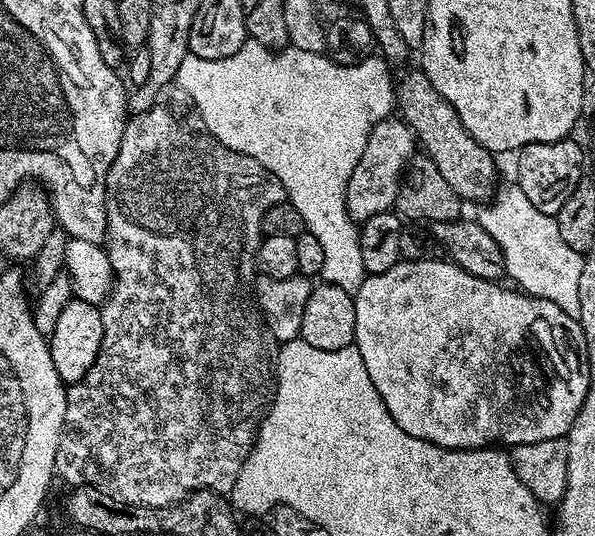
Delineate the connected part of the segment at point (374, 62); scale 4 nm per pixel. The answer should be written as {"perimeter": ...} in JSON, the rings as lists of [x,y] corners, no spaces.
{"perimeter":[[[246,41],[239,49],[239,53],[235,53],[231,57],[200,59],[190,54],[183,61],[183,65],[179,65],[179,73],[175,80],[176,86],[178,88],[181,86],[189,94],[190,101],[188,100],[188,102],[192,104],[197,114],[200,115],[206,129],[220,143],[235,149],[239,153],[243,153],[247,157],[251,157],[255,161],[259,161],[259,165],[263,165],[272,175],[279,177],[288,202],[293,203],[295,209],[299,209],[299,217],[303,217],[306,231],[310,231],[319,240],[319,245],[323,245],[323,269],[321,270],[320,278],[324,282],[338,286],[340,289],[347,290],[350,293],[359,289],[359,285],[365,279],[366,274],[365,266],[363,265],[363,252],[359,250],[359,227],[358,224],[349,218],[349,210],[345,204],[347,181],[351,177],[351,169],[355,169],[355,165],[359,165],[359,157],[363,157],[363,149],[367,149],[367,137],[373,132],[373,126],[394,114],[395,82],[393,83],[392,77],[389,76],[389,70],[391,70],[390,64],[377,53],[370,54],[362,59],[360,63],[337,63],[334,59],[329,58],[328,54],[311,53],[307,49],[299,49],[292,45],[286,45],[280,49],[273,50],[264,47],[261,43]]]}

